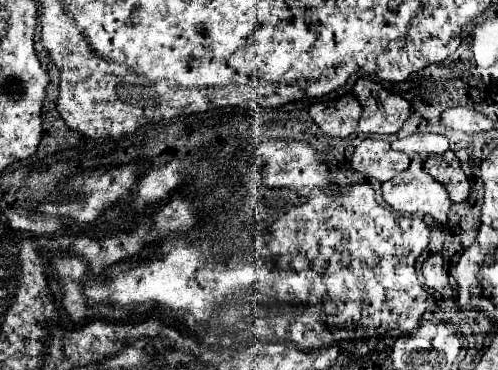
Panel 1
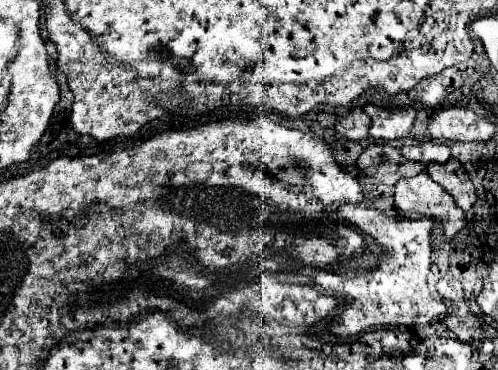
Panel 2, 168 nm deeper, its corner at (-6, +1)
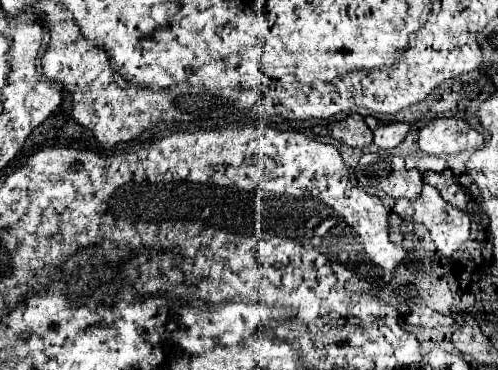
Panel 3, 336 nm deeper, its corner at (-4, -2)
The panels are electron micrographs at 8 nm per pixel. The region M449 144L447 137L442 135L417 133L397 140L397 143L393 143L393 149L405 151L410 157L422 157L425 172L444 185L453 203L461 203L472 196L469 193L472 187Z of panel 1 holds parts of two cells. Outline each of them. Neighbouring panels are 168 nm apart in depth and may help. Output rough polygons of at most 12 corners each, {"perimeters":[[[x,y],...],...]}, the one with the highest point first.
{"perimeters":[[[413,134],[397,140],[393,149],[408,156],[442,155],[450,150],[447,137]],[[453,150],[427,156],[422,166],[453,203],[472,196]]]}

